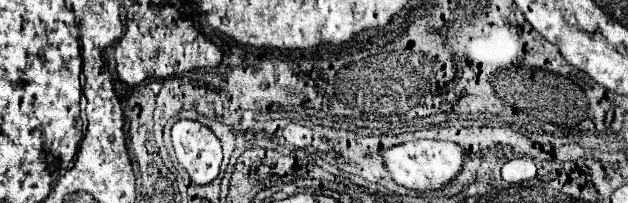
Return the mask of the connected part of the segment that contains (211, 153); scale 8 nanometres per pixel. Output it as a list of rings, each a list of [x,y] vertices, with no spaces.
[[[180,119],[172,125],[172,145],[178,163],[196,185],[206,185],[218,177],[222,147],[218,137],[200,121]]]

